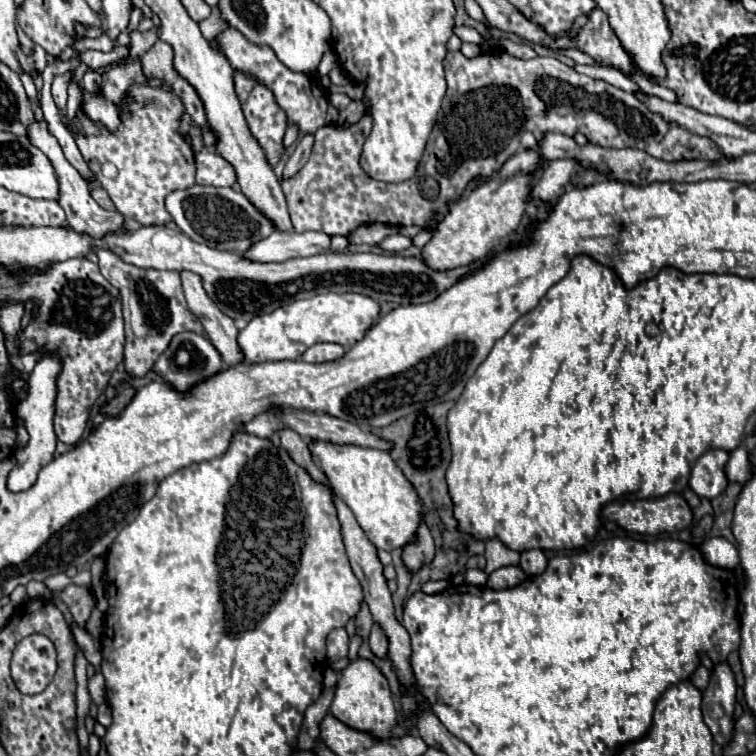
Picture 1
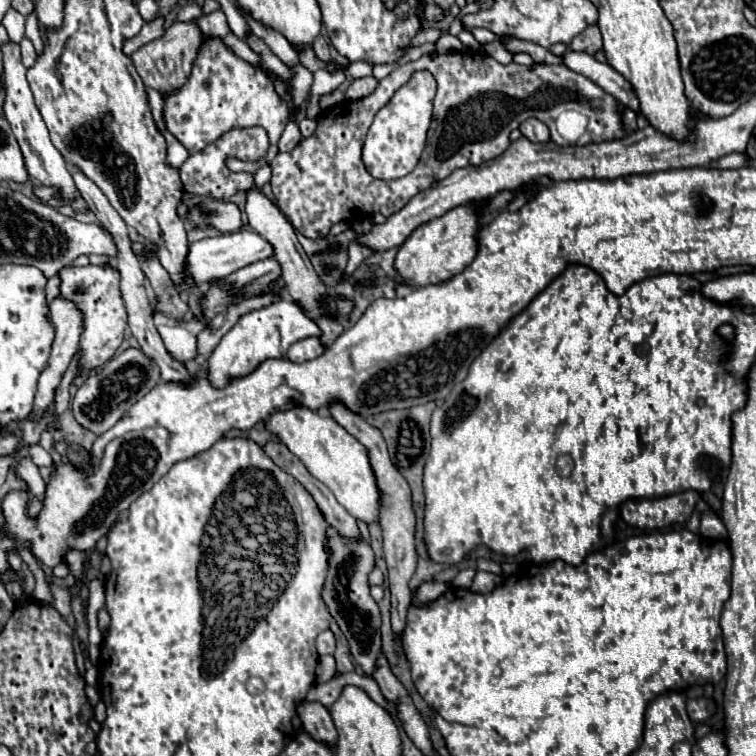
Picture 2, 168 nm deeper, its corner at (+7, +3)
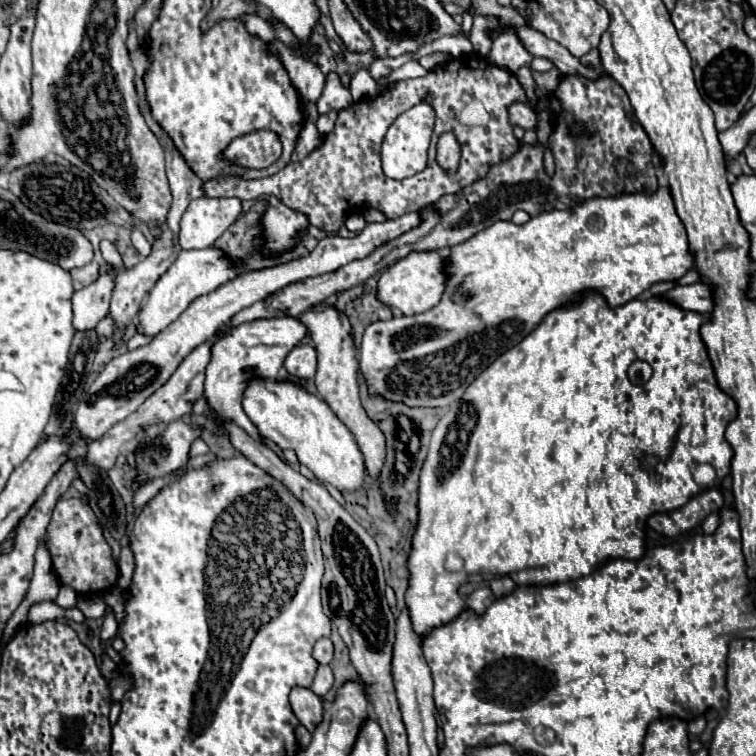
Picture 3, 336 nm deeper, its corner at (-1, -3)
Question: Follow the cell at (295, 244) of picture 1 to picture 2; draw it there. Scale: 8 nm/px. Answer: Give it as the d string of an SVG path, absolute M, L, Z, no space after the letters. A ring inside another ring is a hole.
M243 229L237 233L227 233L227 235L219 235L219 237L211 237L211 239L203 239L197 241L193 245L189 245L189 255L187 255L187 273L197 281L197 285L209 283L217 277L227 277L255 261L265 261L267 257L273 257L273 249L271 243L265 237L259 237L259 233L255 233L255 229Z

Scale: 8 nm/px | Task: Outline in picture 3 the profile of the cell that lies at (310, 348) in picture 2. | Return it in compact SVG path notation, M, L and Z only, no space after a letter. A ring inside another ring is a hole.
M297 345L289 351L285 363L285 371L293 379L313 379L317 371L317 353L313 345Z

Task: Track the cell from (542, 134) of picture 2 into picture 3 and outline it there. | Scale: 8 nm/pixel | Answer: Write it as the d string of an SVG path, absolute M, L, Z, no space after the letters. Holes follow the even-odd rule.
M511 103L509 119L513 125L519 125L523 129L535 129L537 125L537 115L527 103Z

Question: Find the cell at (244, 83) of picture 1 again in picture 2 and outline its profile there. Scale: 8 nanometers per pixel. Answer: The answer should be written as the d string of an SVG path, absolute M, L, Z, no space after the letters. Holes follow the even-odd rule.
M211 37L207 39L199 55L193 63L193 71L189 81L183 89L173 95L165 95L165 123L167 129L187 147L189 153L197 153L203 147L215 143L223 133L231 129L245 129L245 127L263 127L269 135L269 151L259 161L239 161L233 159L227 163L231 171L247 171L255 173L265 163L271 163L277 155L279 137L289 121L287 103L277 95L273 81L251 63L239 59L233 51L229 51L221 39Z

